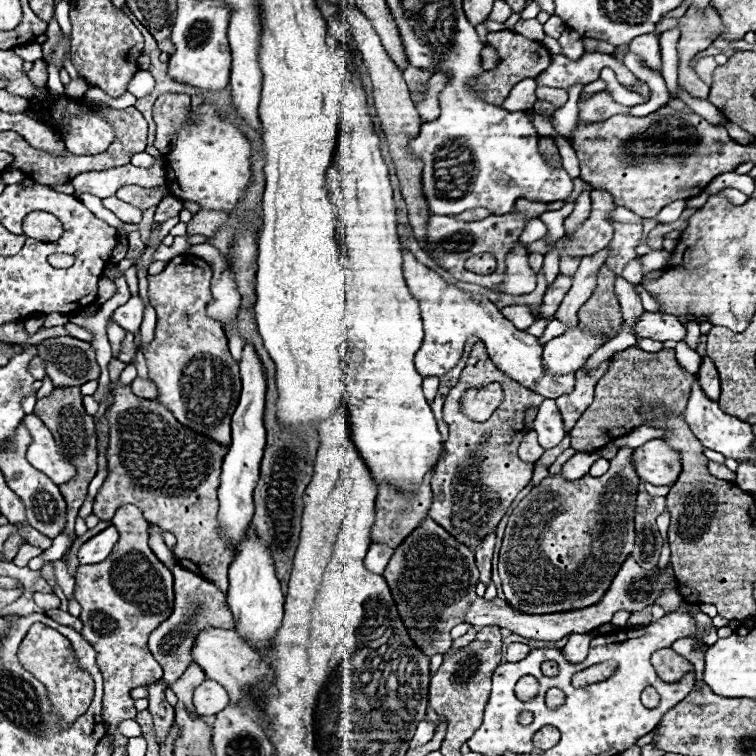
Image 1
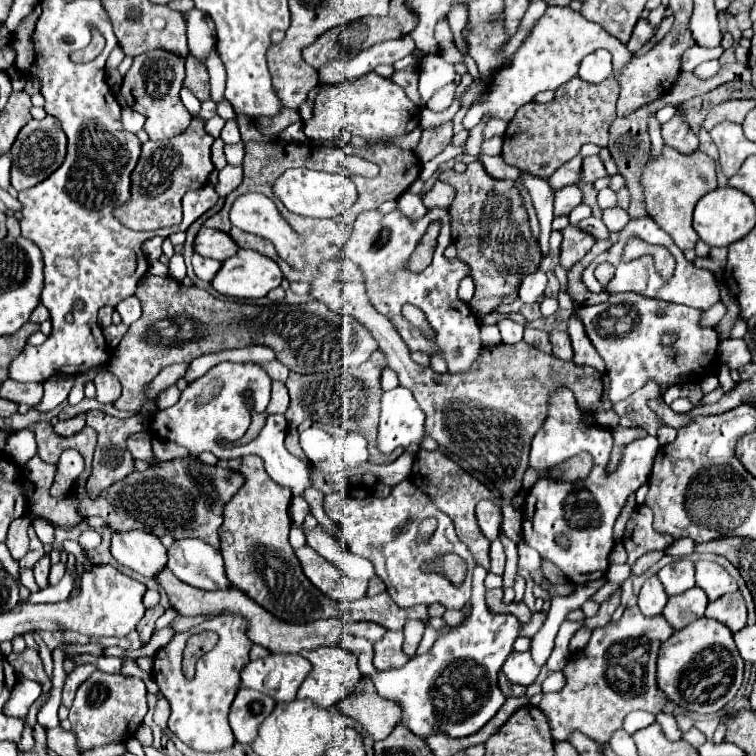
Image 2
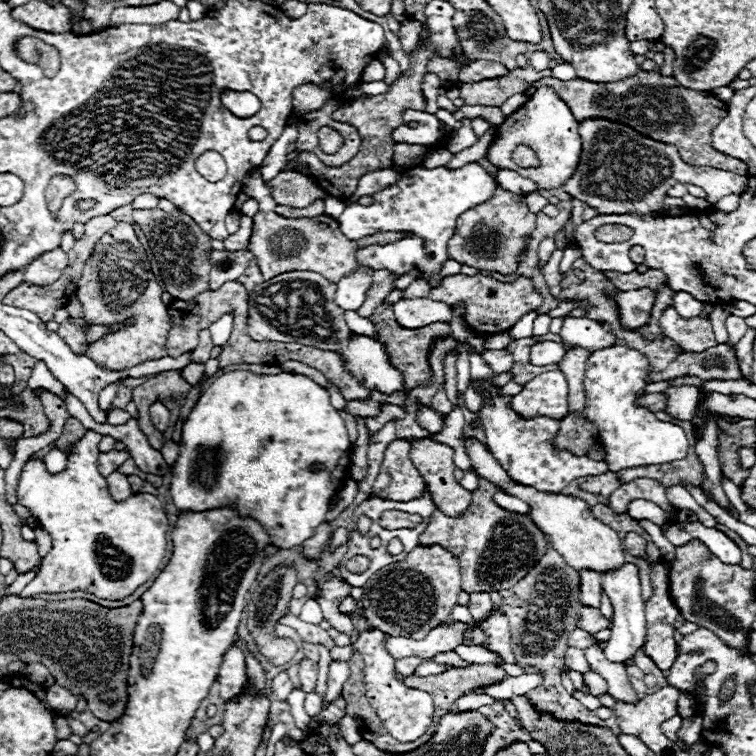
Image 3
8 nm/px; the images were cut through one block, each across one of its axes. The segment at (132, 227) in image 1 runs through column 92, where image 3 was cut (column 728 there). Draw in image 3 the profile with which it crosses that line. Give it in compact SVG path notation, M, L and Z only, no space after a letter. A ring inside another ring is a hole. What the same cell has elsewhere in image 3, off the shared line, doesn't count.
M731 194L731 195L725 196L718 202L711 205L711 208L713 207L714 210L717 209L718 211L728 213L735 210L738 207L739 200L740 200L740 197L738 195Z

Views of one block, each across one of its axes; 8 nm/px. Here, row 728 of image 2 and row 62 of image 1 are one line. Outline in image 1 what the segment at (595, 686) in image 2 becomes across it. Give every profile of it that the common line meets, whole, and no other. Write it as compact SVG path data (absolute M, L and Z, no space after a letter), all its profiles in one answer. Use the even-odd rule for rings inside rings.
M590 52L584 54L580 60L568 60L562 54L554 54L550 66L538 74L538 86L550 88L570 88L574 84L590 84L600 78L602 68L612 68L618 76L618 82L624 86L636 86L638 78L620 62L616 62L610 54Z

